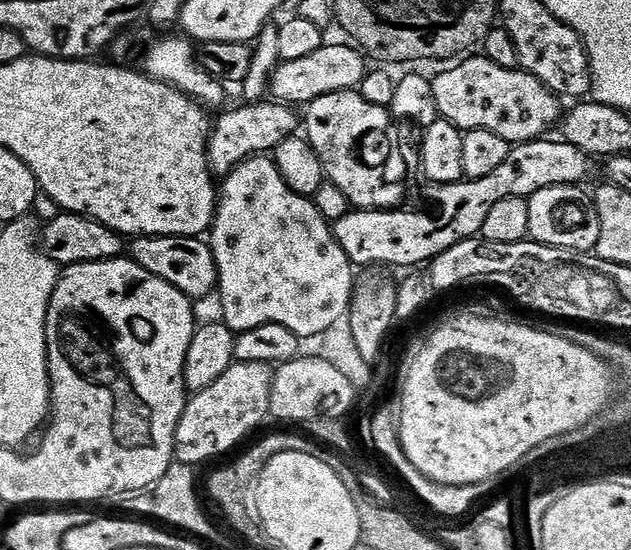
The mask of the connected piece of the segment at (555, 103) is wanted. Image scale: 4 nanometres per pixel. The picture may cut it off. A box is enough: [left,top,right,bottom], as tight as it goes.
[432,54,561,146]

